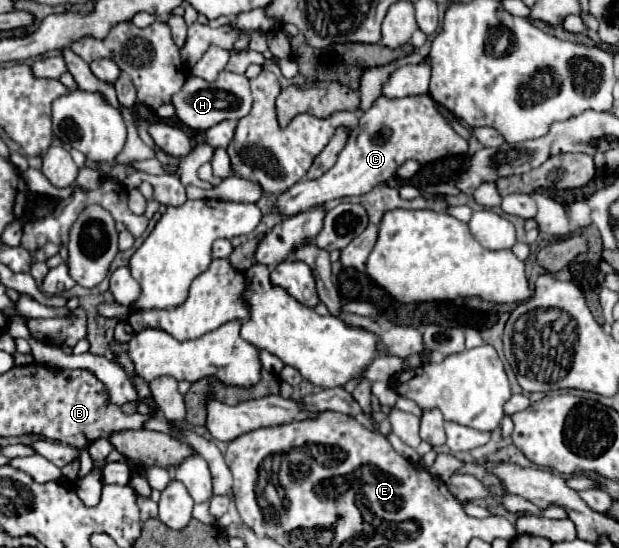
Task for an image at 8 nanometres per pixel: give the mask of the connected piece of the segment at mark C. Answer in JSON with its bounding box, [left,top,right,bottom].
[273,95,467,217]

